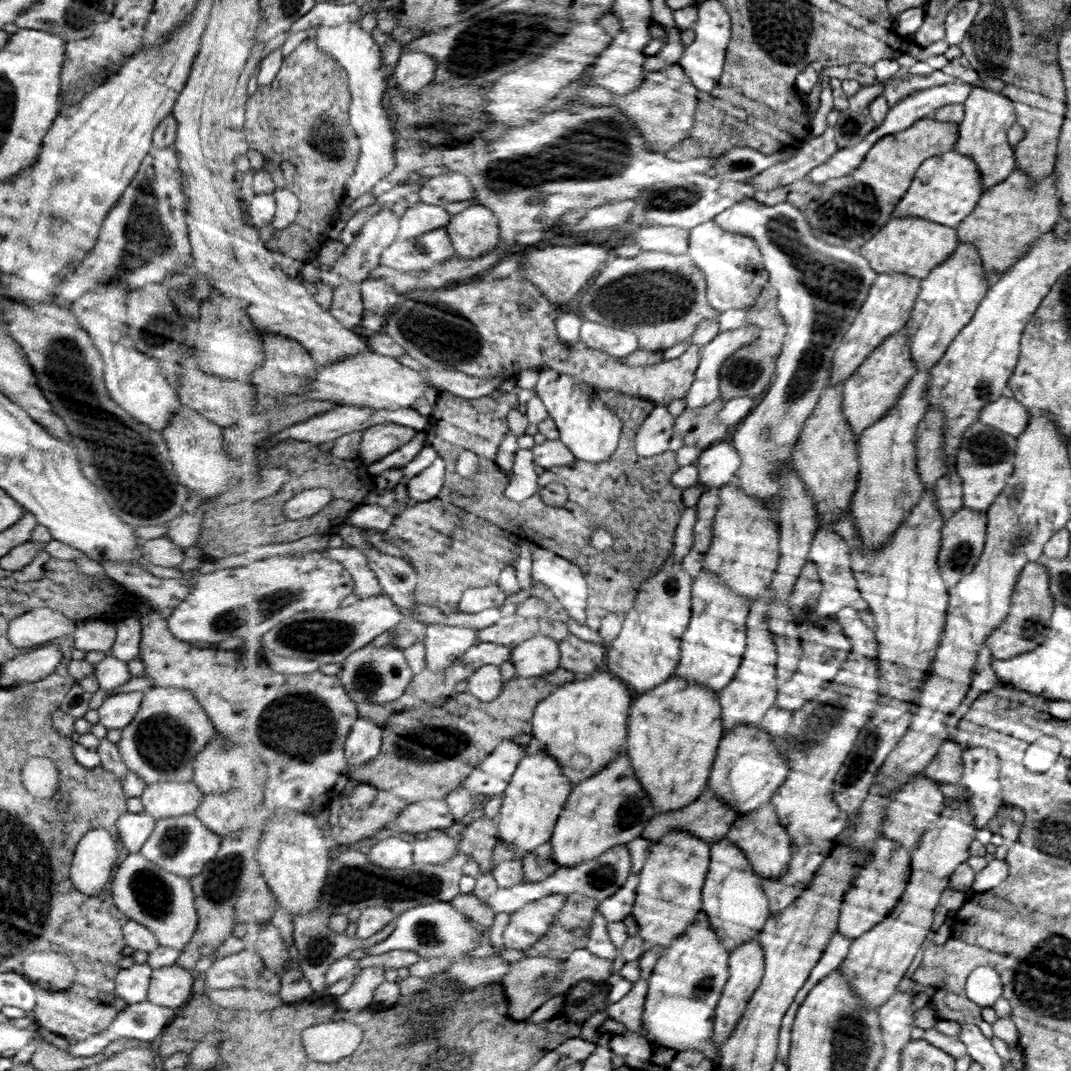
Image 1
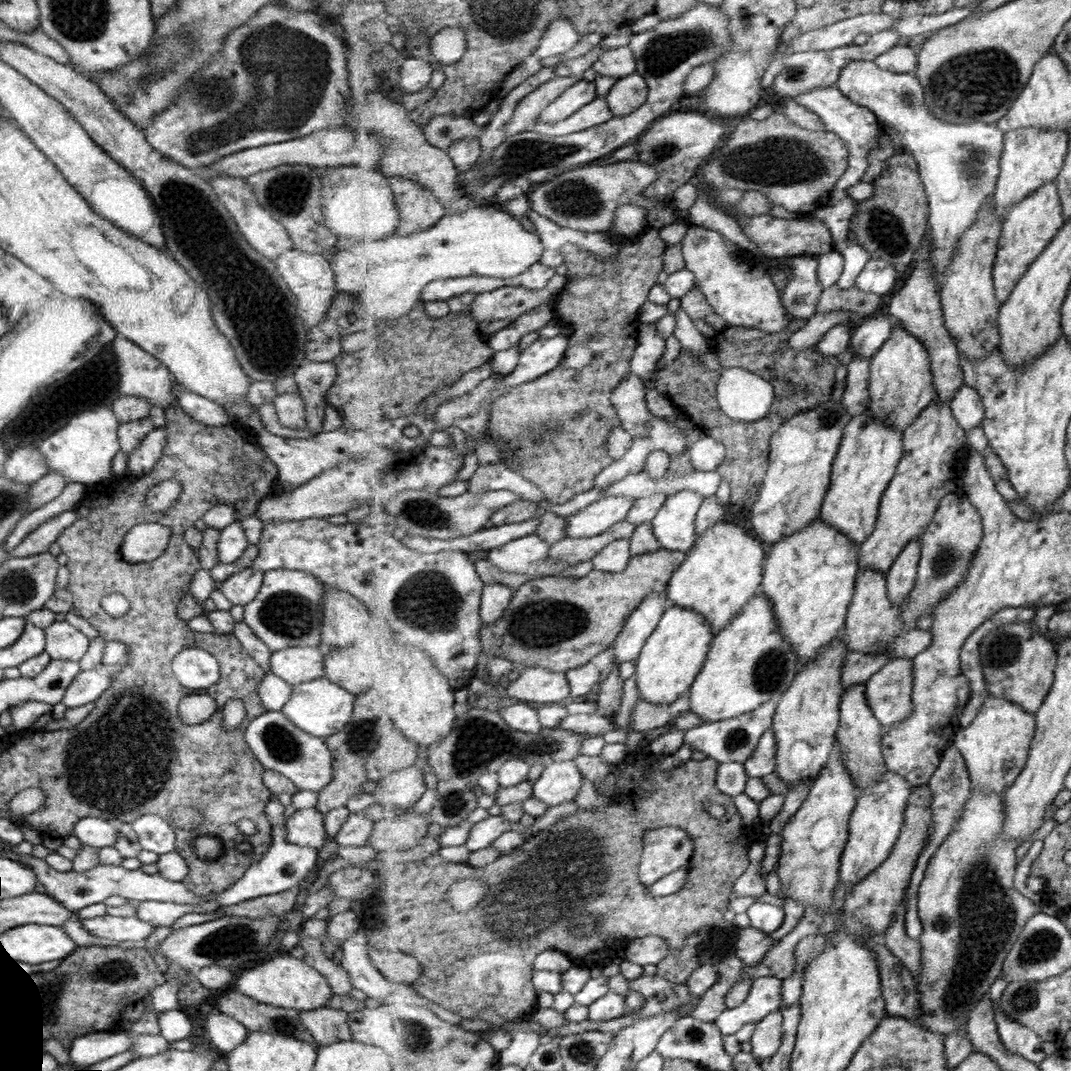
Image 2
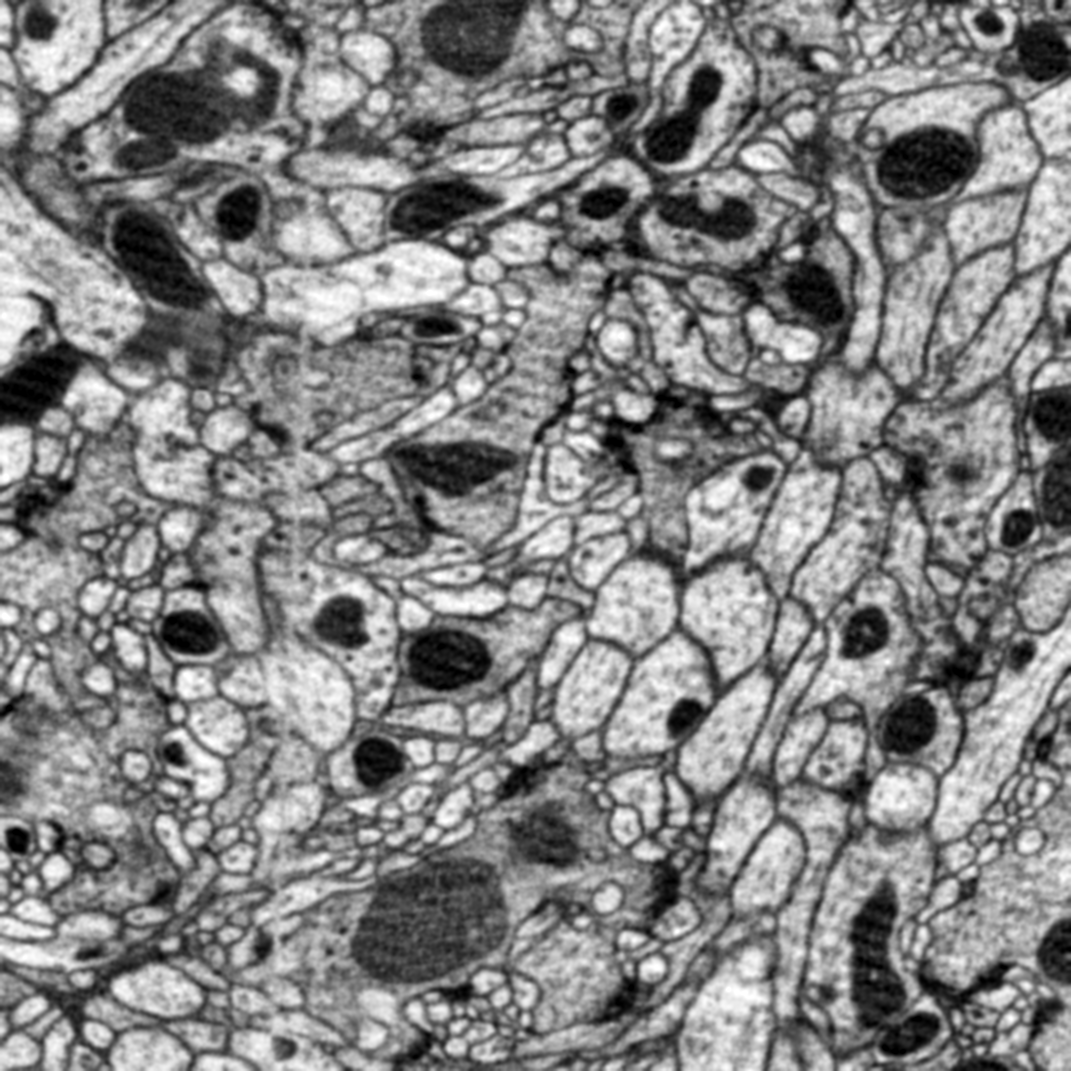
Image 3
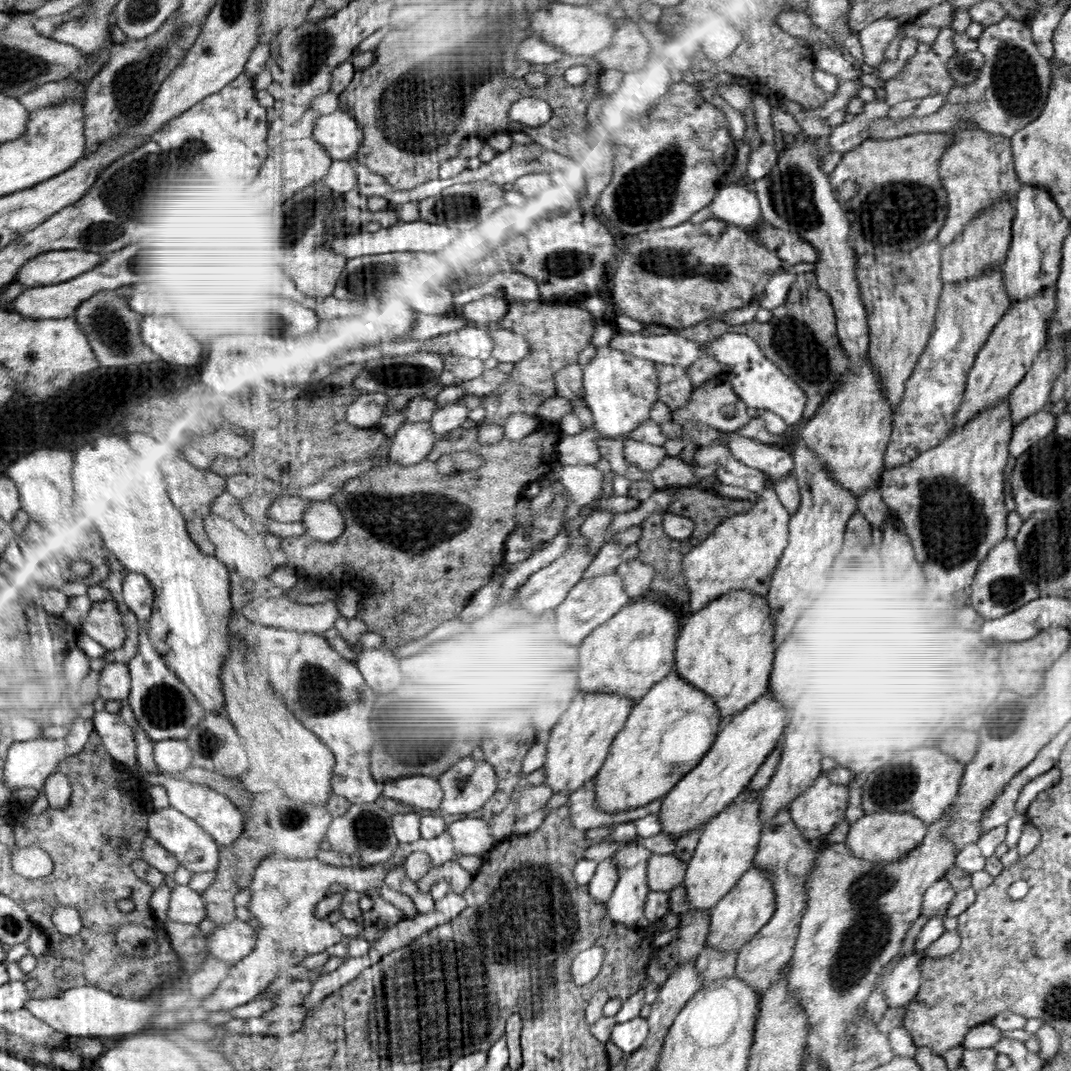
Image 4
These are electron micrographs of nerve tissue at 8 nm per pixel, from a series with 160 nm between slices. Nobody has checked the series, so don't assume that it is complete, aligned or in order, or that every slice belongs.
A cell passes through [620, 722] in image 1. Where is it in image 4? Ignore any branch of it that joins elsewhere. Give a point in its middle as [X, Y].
[633, 653]

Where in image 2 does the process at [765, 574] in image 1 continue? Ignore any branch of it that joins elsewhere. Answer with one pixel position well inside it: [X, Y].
[902, 384]

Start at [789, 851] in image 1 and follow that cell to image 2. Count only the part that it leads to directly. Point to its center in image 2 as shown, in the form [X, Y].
[890, 692]

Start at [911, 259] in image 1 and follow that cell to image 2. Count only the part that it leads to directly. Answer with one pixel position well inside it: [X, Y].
[1056, 98]

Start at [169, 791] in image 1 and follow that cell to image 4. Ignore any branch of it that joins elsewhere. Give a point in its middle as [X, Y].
[170, 756]

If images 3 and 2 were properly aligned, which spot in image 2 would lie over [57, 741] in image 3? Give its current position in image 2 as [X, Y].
[158, 736]

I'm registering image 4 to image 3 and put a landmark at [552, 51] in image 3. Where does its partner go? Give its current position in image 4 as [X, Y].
[498, 130]

